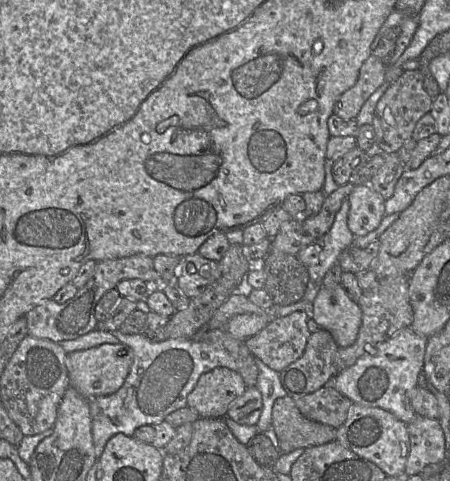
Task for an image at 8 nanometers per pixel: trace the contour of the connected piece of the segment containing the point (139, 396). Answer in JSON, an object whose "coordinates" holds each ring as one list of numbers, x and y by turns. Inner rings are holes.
{"coordinates":[[119,330,112,332,120,343,133,352,133,361,123,385,113,394,97,396,89,400,92,419,92,437,96,461,101,457,108,440,117,433,133,436,134,431,144,425,156,425,165,420,175,410,187,406,187,396,195,387,199,377,214,368,224,367,237,371,233,357,224,349,197,339,168,339,153,341,147,334,124,334]]}

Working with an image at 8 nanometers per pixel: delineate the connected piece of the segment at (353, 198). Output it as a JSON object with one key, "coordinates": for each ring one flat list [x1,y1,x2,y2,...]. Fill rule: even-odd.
{"coordinates":[[368,183,357,184,348,197,348,227,356,236,376,230,385,216,386,199]]}

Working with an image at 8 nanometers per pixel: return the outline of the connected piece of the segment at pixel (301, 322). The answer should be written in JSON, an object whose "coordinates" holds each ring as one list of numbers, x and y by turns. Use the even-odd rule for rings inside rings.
{"coordinates":[[295,311,286,316,277,317,257,334,247,338,245,344,254,358,260,359,272,370,280,372,302,356,311,334,307,326,308,319,304,311]]}

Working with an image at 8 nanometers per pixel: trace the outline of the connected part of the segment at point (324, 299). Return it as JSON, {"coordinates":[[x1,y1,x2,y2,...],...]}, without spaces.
{"coordinates":[[342,285,322,286,313,301,310,315,321,329,331,333,340,348,353,345,362,324,362,311,347,295]]}

